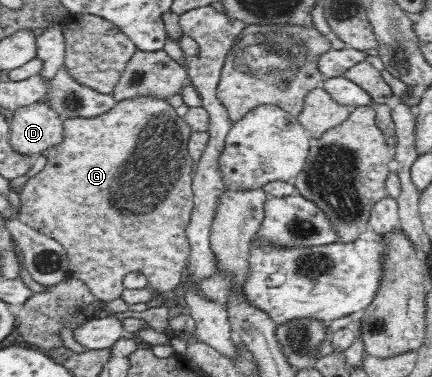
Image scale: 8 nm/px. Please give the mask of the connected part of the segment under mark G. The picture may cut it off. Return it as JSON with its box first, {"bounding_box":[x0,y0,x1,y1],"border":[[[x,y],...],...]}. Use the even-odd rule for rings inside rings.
{"bounding_box":[17,97,194,302],"border":[[[140,97],[134,100],[123,100],[116,103],[112,110],[101,114],[96,118],[71,118],[63,122],[64,136],[62,142],[48,149],[46,152],[47,162],[43,169],[24,184],[19,198],[21,210],[17,214],[24,224],[36,229],[36,231],[57,240],[66,249],[68,257],[68,278],[80,279],[88,286],[92,295],[101,302],[112,302],[118,299],[125,290],[123,278],[129,273],[142,273],[147,277],[149,288],[163,297],[175,291],[178,284],[182,282],[182,272],[186,267],[186,258],[190,253],[190,245],[186,238],[186,227],[190,220],[194,206],[192,192],[192,160],[188,152],[188,140],[192,130],[184,118],[176,114],[168,101],[152,99],[152,97]]]}

